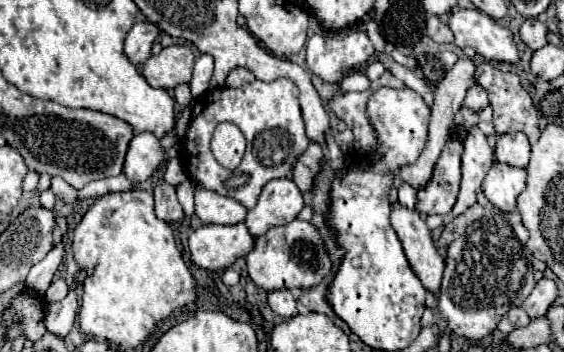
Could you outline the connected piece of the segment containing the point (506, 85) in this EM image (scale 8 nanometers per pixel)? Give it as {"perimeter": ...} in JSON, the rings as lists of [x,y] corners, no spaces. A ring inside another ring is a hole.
{"perimeter":[[[481,63],[477,67],[477,73],[475,73],[475,79],[477,83],[489,93],[489,103],[493,107],[493,121],[495,121],[495,131],[497,133],[515,133],[515,131],[521,131],[529,137],[529,143],[537,143],[541,131],[539,131],[539,113],[531,101],[531,95],[525,91],[519,81],[519,77],[515,73],[503,73],[499,71],[497,67],[489,65],[489,63]]]}

